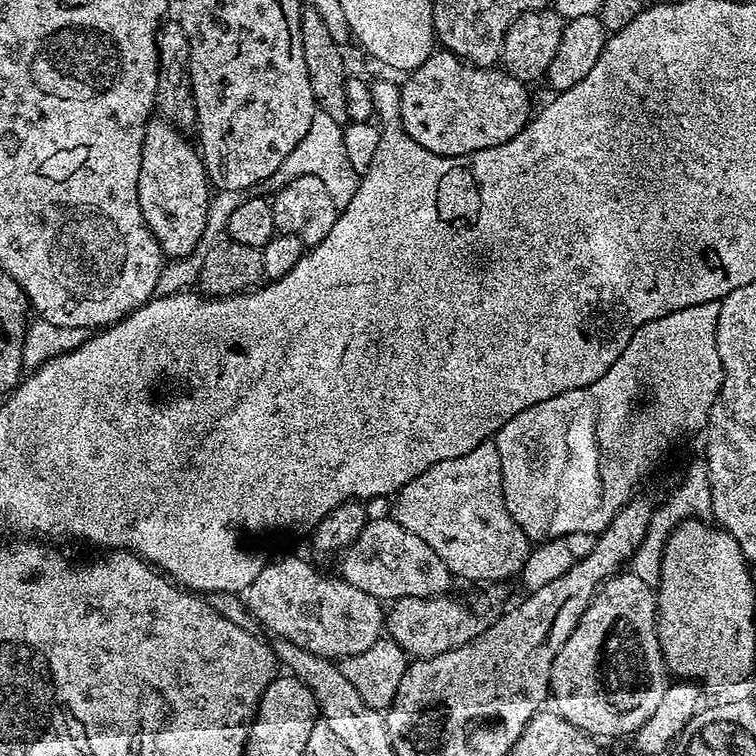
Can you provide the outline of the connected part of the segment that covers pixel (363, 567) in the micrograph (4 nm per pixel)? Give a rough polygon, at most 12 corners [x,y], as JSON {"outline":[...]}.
{"outline":[[394,518],[369,519],[340,579],[381,602],[443,596],[452,571]]}

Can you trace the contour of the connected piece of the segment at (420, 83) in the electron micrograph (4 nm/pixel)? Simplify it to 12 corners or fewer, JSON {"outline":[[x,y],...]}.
{"outline":[[433,51],[399,85],[418,146],[465,156],[533,115],[529,85]]}

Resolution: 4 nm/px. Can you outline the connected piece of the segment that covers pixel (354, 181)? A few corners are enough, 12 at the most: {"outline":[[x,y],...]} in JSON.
{"outline":[[317,110],[306,138],[266,181],[275,190],[313,176],[342,210],[360,176],[343,127]]}

